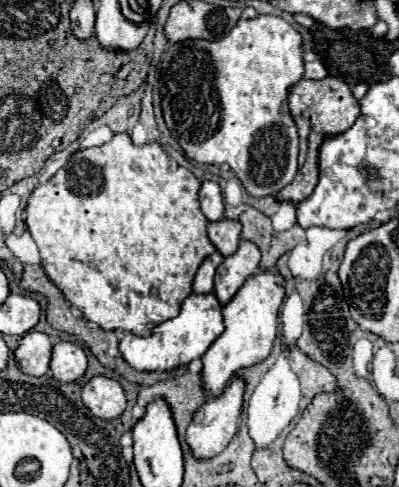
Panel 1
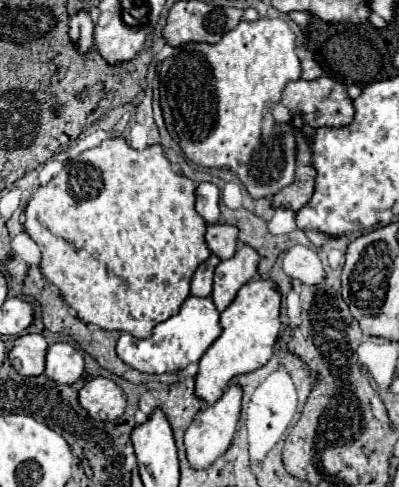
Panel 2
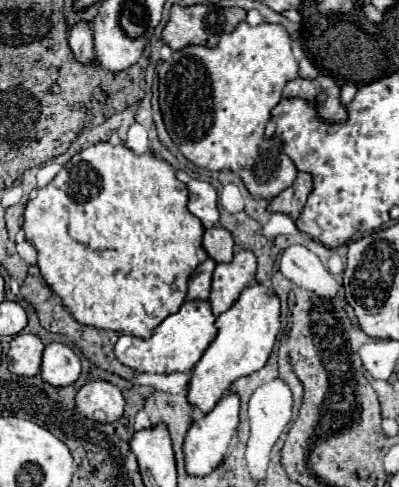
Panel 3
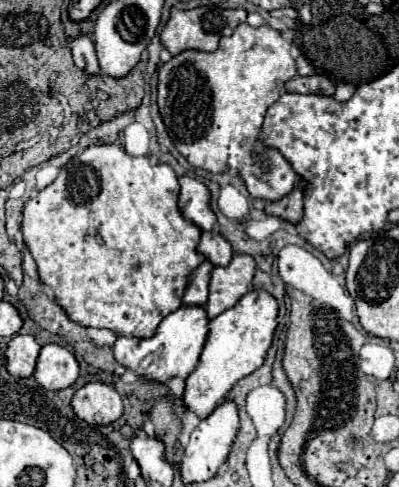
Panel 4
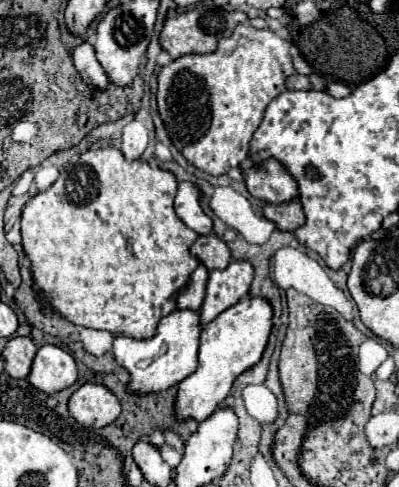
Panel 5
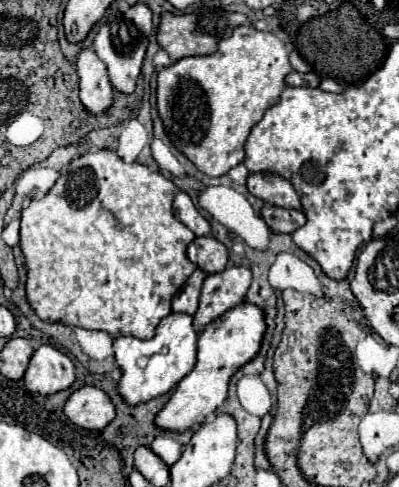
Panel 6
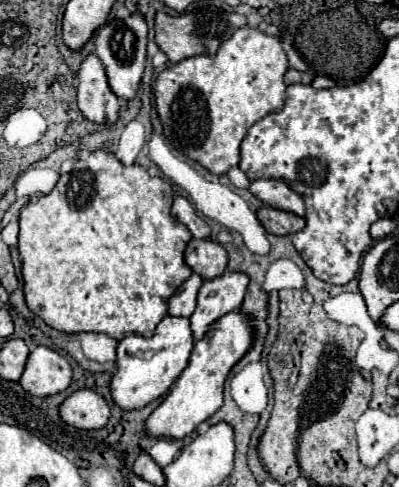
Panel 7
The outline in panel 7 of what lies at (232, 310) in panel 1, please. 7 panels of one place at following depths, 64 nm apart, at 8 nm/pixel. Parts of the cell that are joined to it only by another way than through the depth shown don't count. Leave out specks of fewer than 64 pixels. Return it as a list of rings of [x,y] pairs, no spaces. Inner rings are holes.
[[[236,310],[212,324],[208,334],[194,344],[188,366],[182,370],[172,390],[164,398],[164,402],[148,416],[146,434],[160,438],[168,436],[174,440],[182,440],[196,430],[196,426],[208,420],[222,406],[222,386],[230,372],[230,368],[248,352],[252,346],[252,328],[248,328],[248,316]]]

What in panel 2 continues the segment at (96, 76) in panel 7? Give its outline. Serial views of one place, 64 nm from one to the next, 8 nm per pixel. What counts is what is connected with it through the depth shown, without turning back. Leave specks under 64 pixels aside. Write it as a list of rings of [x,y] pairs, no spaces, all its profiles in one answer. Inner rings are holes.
[[[78,12],[70,18],[70,40],[80,54],[88,52],[94,46],[94,24],[88,12]]]

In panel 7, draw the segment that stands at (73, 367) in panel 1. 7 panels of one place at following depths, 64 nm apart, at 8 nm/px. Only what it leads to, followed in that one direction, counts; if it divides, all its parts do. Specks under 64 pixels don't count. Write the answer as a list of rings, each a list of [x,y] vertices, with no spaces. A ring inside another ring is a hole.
[[[38,346],[30,352],[24,374],[20,378],[20,386],[32,396],[52,396],[70,386],[72,368],[54,350],[46,346]]]

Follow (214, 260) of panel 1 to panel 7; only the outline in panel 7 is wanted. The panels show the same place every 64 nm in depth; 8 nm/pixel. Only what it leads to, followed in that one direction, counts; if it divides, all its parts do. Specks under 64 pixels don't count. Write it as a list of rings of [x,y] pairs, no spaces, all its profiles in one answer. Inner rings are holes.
[[[192,274],[180,288],[178,292],[168,300],[168,314],[170,316],[184,316],[188,318],[194,308],[196,308],[196,296],[200,290],[202,278],[198,274]]]

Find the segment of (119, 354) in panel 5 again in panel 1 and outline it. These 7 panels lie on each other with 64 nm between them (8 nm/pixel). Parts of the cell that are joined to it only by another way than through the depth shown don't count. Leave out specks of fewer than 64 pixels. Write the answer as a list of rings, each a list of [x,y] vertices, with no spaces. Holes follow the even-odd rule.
[[[190,294],[180,308],[180,314],[176,318],[170,318],[162,324],[158,324],[148,338],[140,338],[136,334],[126,332],[126,336],[120,342],[120,354],[122,358],[140,372],[170,372],[178,366],[186,366],[188,362],[200,358],[210,344],[224,332],[222,322],[222,306],[216,300],[214,294]]]

